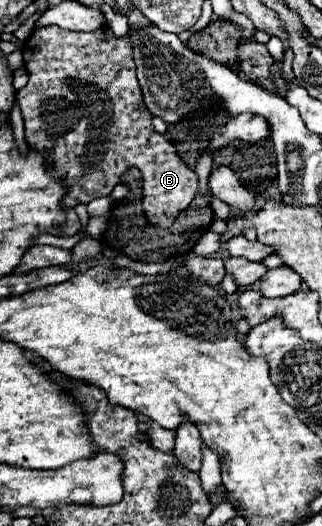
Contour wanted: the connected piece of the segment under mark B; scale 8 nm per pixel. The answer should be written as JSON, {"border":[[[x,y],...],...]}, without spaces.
{"border":[[[47,26],[47,28],[39,28],[35,30],[23,44],[23,58],[25,58],[25,70],[29,72],[29,82],[25,84],[25,88],[17,90],[17,102],[19,102],[19,108],[21,108],[21,114],[23,114],[23,120],[25,120],[25,140],[29,144],[29,148],[33,148],[35,152],[39,152],[43,158],[45,158],[45,166],[47,166],[47,172],[51,174],[57,174],[59,180],[65,180],[65,184],[73,184],[73,198],[69,200],[69,196],[63,198],[63,210],[71,210],[73,206],[77,206],[79,202],[81,204],[87,204],[91,202],[93,198],[99,198],[99,196],[109,196],[113,186],[119,182],[119,176],[123,176],[131,166],[137,166],[143,174],[144,189],[142,196],[142,205],[144,214],[147,214],[149,222],[151,224],[157,224],[159,228],[169,228],[175,220],[175,216],[185,210],[191,200],[195,198],[197,194],[197,174],[183,162],[183,158],[179,156],[179,152],[175,150],[173,142],[167,142],[167,138],[163,134],[157,134],[153,130],[153,124],[151,124],[151,112],[147,112],[145,104],[143,104],[143,96],[141,96],[141,88],[139,88],[139,82],[135,78],[135,62],[133,62],[133,56],[131,56],[131,44],[127,40],[127,36],[123,38],[115,38],[113,32],[109,28],[99,28],[91,34],[81,34],[81,32],[71,32],[71,30],[63,30],[63,28],[57,28],[57,26]]]}

